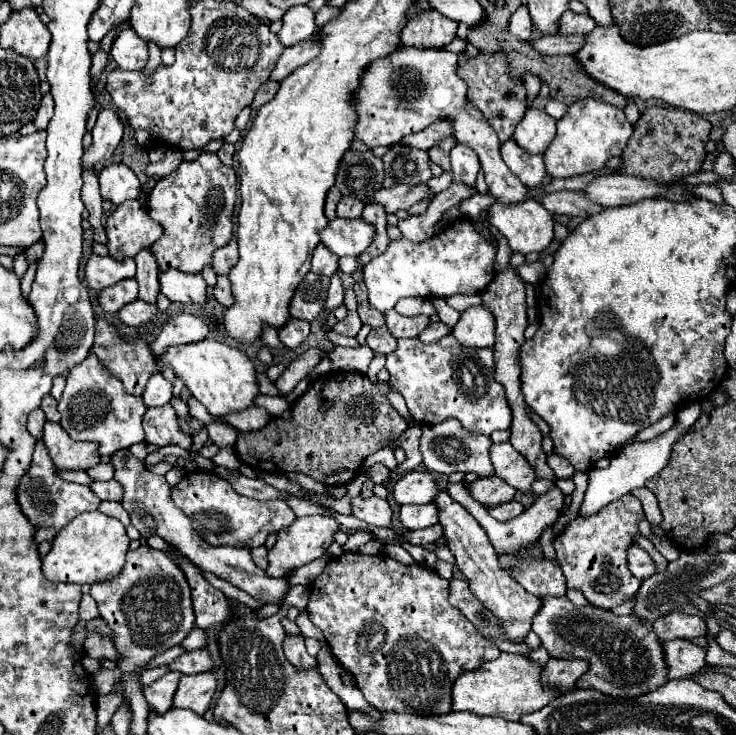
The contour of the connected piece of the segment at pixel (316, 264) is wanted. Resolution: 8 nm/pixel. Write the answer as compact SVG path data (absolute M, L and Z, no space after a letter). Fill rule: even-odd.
M317 244L317 248L313 250L311 272L331 276L337 270L337 266L339 266L339 258L333 256L333 252L329 252L329 248L325 248L325 244Z

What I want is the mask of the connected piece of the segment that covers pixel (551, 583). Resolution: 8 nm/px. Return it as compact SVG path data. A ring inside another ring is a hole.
M527 558L509 570L509 576L517 580L529 594L543 596L565 596L565 576L559 564L549 558Z

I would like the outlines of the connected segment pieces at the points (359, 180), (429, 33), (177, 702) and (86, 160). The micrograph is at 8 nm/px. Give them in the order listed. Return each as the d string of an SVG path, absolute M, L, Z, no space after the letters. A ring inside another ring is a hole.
M347 150L339 162L335 186L343 196L353 196L369 204L371 196L383 188L383 178L383 160L371 150Z
M423 10L415 18L409 18L401 30L403 46L417 48L441 48L457 34L457 22L441 16L437 10Z
M201 672L201 674L187 674L181 676L179 688L173 698L173 708L189 708L197 714L203 714L211 698L217 692L217 678L213 672Z
M103 110L99 112L97 124L91 132L93 132L93 144L85 148L85 154L81 158L83 168L87 170L95 170L97 164L99 166L107 164L107 160L113 156L115 148L121 142L123 124L113 110Z

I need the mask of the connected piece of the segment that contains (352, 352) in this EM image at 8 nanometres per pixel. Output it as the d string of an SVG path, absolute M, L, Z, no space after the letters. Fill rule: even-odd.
M337 346L329 354L329 358L333 360L333 370L353 370L365 374L365 368L375 358L375 352L369 346L359 346L359 348Z

